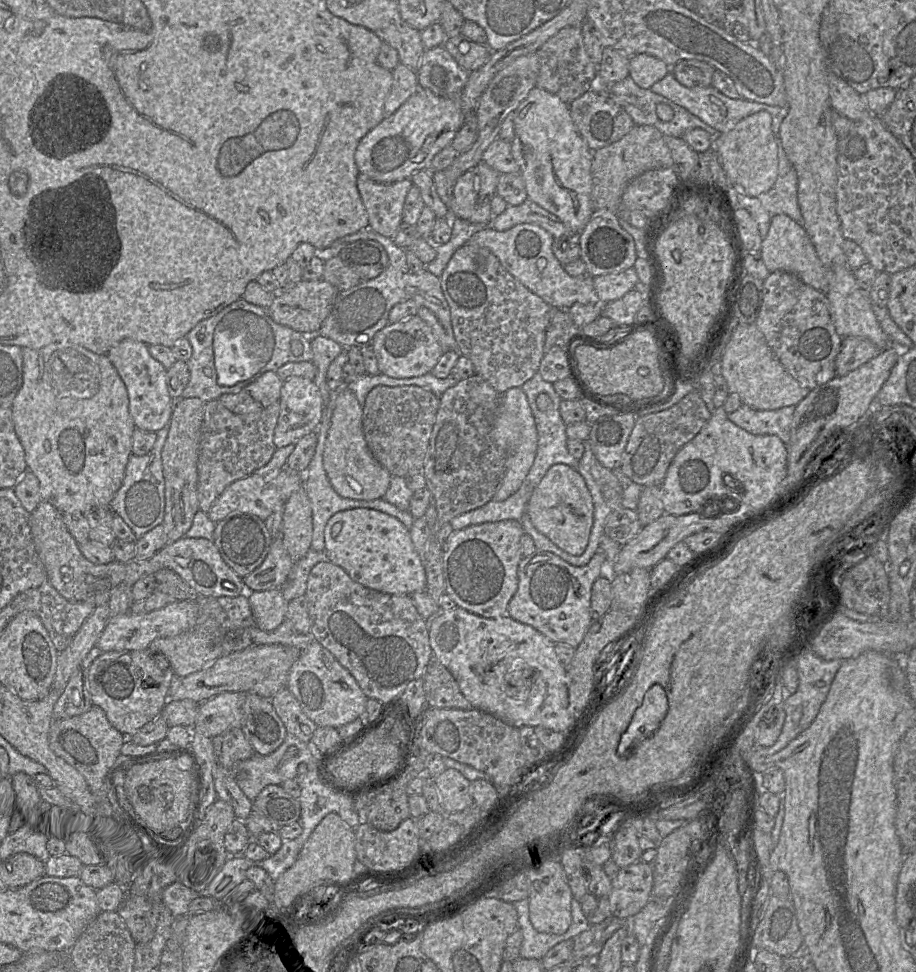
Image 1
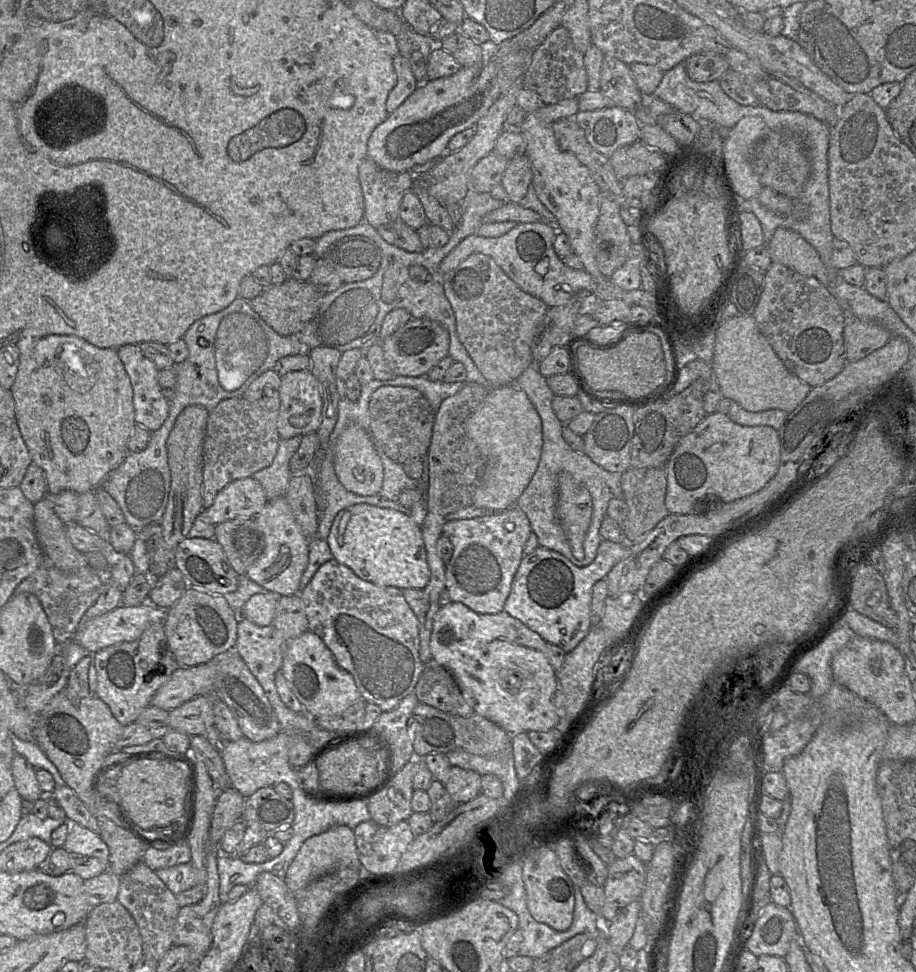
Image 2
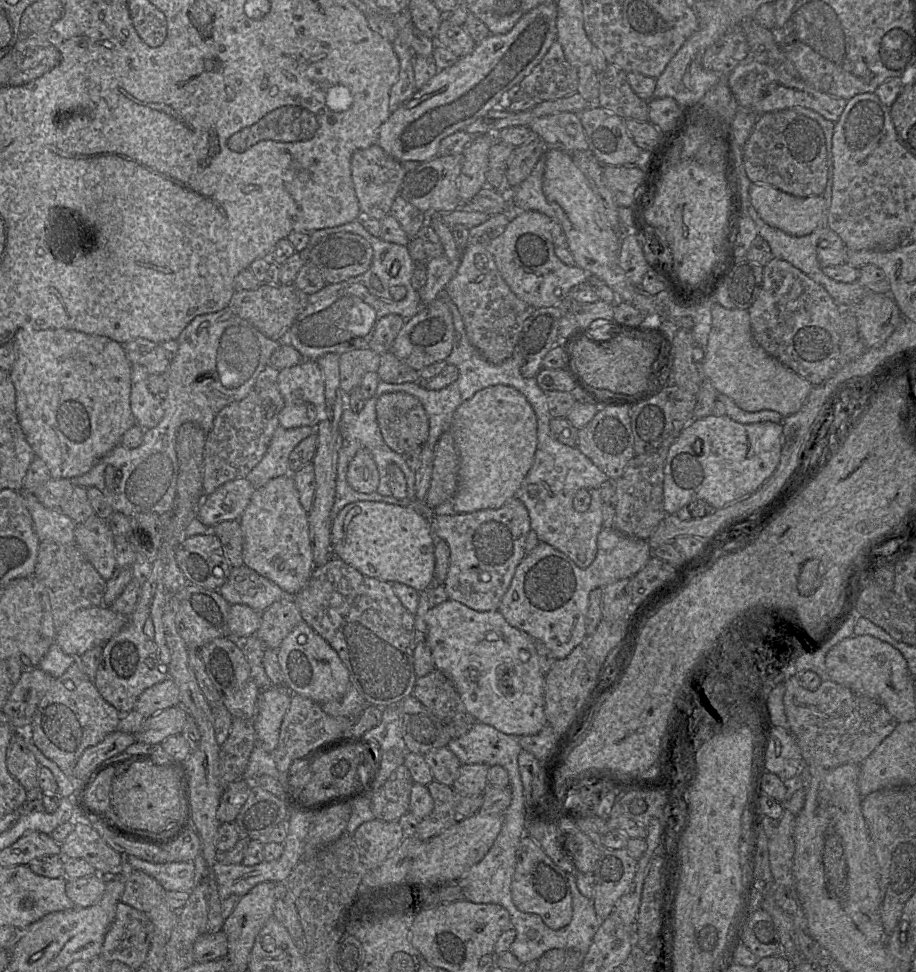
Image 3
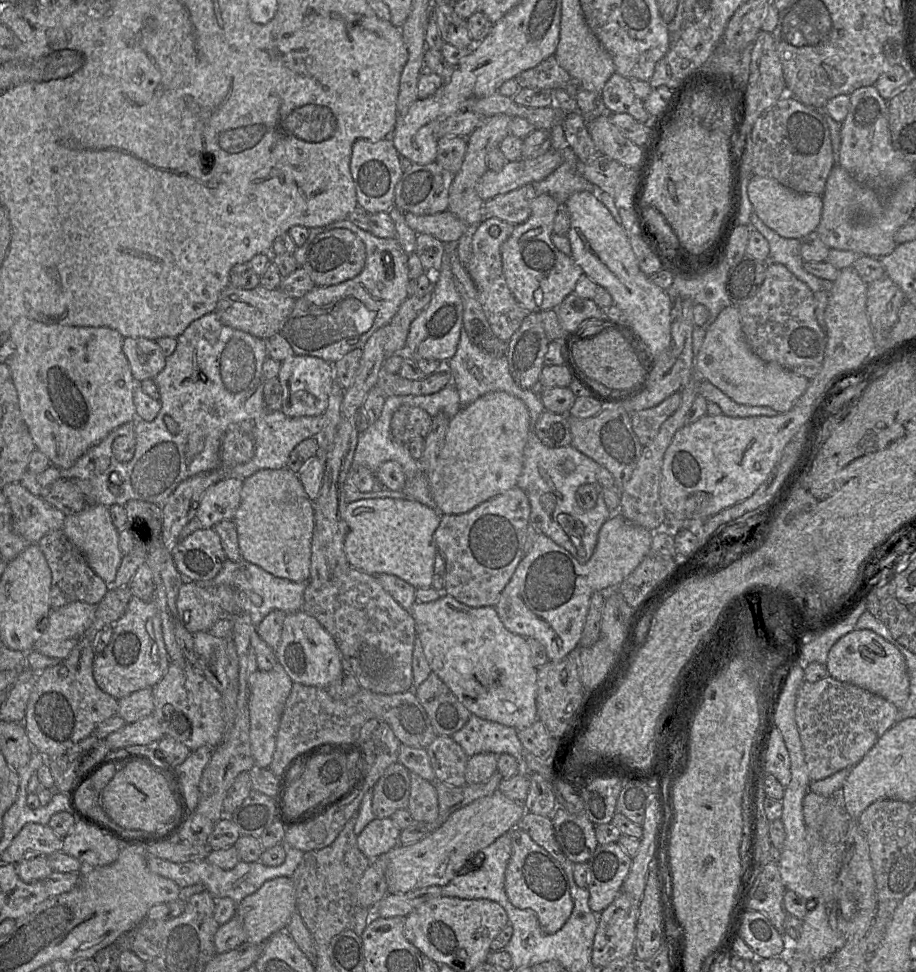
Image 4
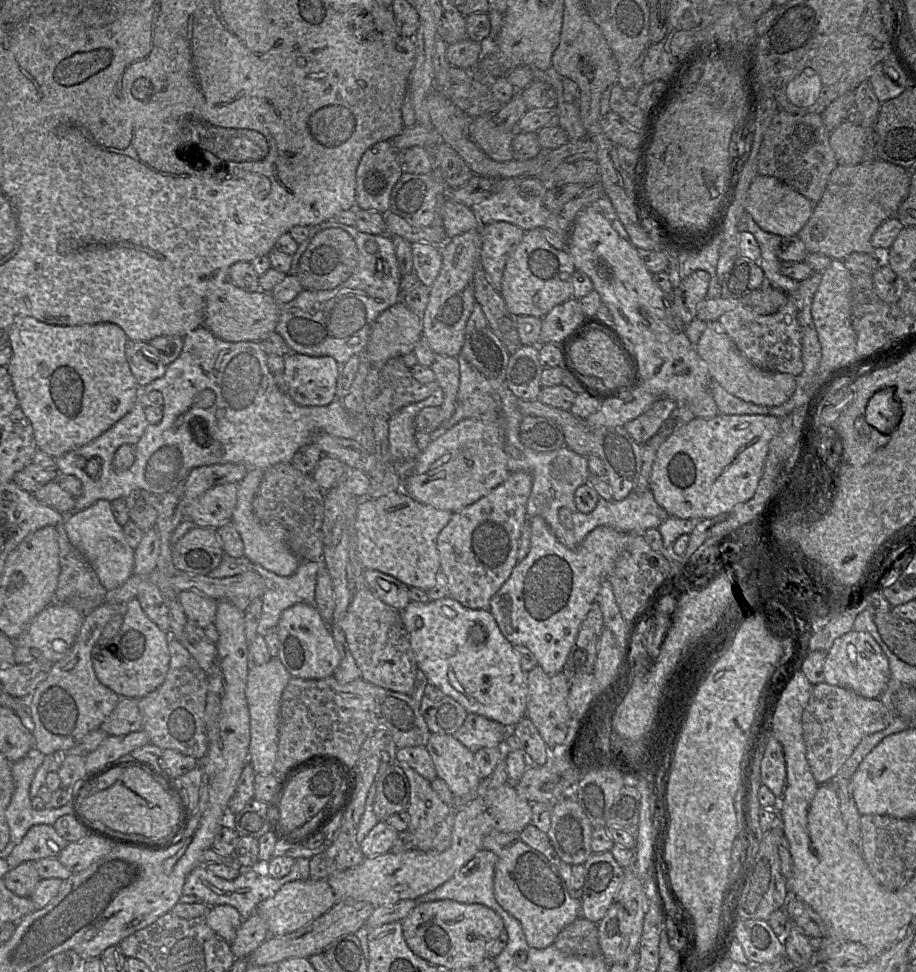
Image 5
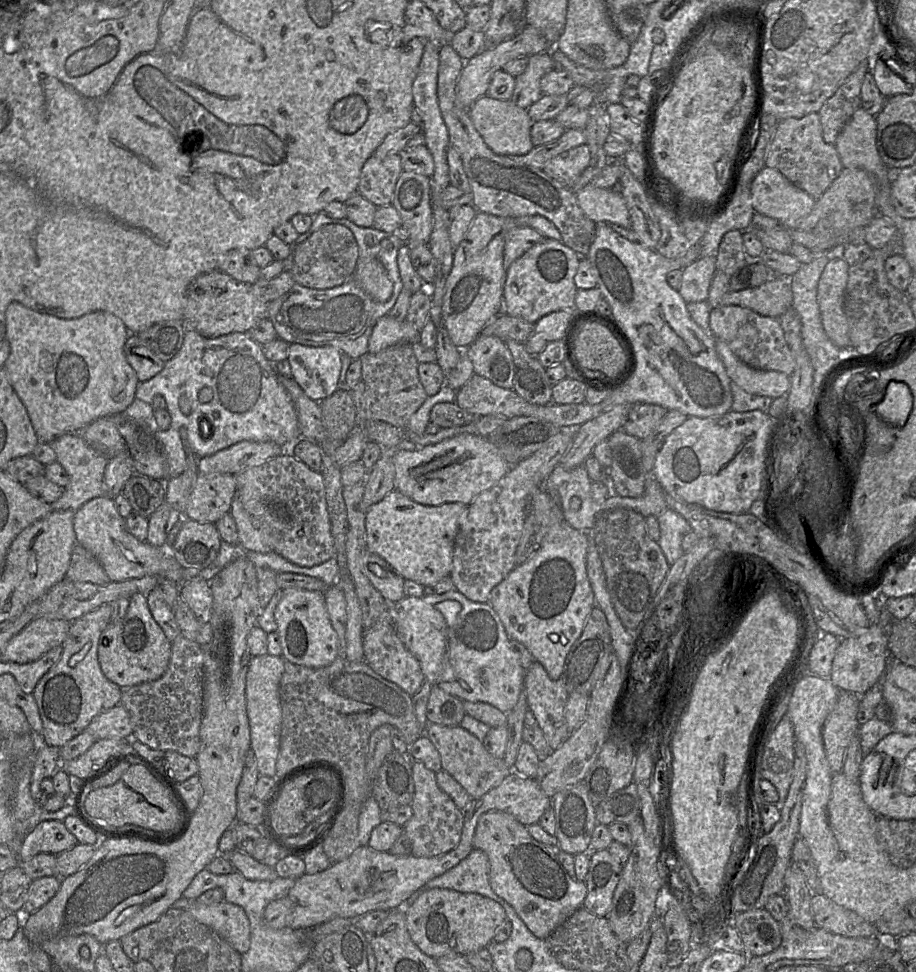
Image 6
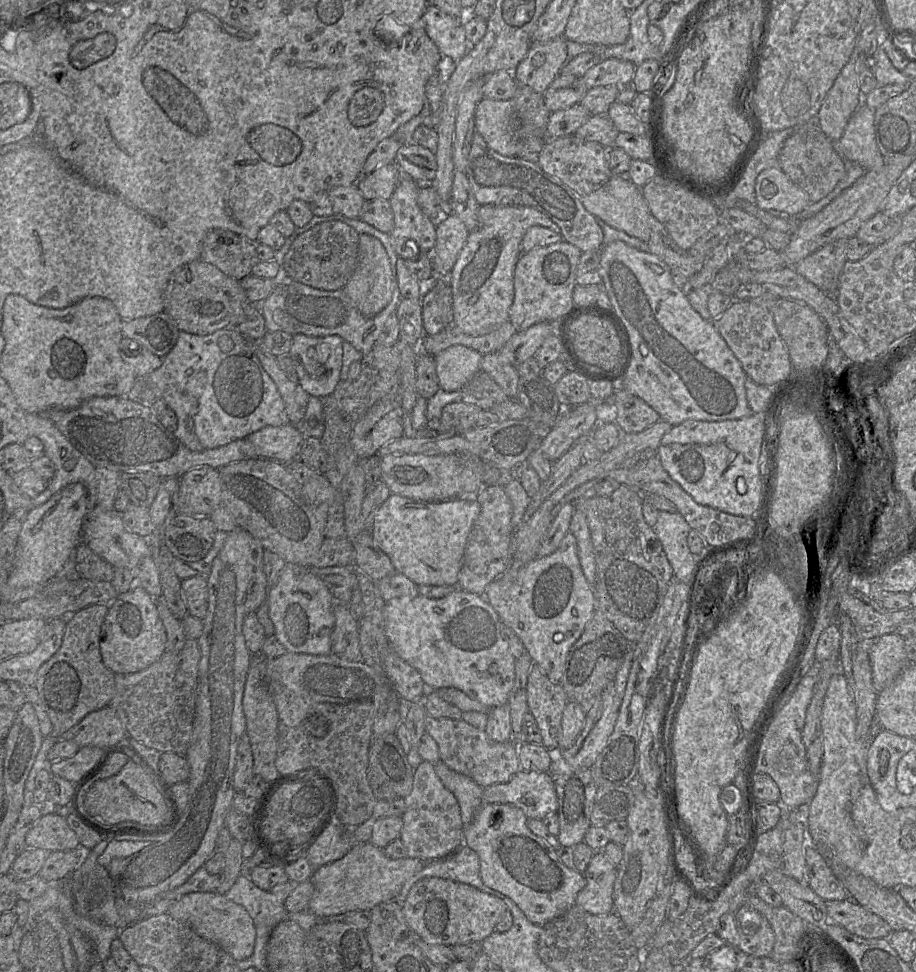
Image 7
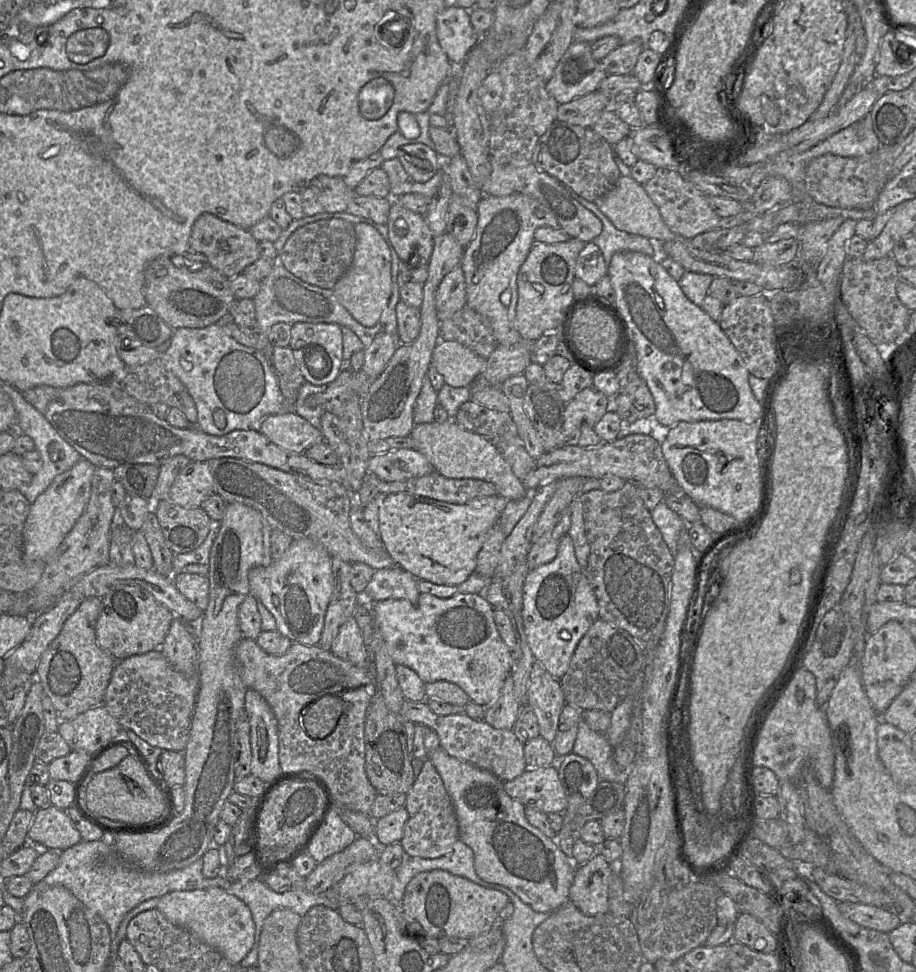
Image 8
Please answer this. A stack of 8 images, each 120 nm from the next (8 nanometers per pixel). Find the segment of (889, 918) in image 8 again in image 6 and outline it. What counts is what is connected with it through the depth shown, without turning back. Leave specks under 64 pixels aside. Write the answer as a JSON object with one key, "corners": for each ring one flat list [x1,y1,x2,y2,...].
{"corners":[[813,893,811,910,816,927,825,931,846,937,870,937,878,934,873,924,821,893]]}

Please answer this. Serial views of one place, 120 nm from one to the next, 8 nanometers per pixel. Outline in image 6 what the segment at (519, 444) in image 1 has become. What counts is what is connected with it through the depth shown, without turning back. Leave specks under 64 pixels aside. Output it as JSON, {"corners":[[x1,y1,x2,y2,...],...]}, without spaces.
{"corners":[[469,433,419,446,412,451,396,449,392,452,392,460,395,466,395,490,428,506,448,502,469,505,481,492,497,483,511,467,494,444,484,437]]}

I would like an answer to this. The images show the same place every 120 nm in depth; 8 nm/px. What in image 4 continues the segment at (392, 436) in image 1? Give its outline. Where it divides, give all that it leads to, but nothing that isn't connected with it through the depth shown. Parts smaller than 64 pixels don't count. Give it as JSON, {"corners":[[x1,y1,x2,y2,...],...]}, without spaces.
{"corners":[[402,405,391,419,391,434,401,443,409,444,417,437,425,438,432,426,433,417,420,407]]}

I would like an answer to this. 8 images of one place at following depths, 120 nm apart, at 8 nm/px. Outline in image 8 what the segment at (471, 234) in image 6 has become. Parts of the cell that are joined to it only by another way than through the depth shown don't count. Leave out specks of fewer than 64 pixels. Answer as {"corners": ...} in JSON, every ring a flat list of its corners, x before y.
{"corners":[[521,193,500,197,484,195,477,213,476,232,465,248,460,264,465,276,466,305,488,319,497,346,511,346,522,339,516,328,519,269,535,242,537,228,560,228,560,225,545,206]]}

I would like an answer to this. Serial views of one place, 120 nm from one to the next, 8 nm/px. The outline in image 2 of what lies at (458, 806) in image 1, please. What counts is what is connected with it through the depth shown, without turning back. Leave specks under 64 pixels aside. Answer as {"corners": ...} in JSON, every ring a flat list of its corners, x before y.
{"corners":[[452,766,444,787,454,802,466,803,481,793,481,775,473,770]]}

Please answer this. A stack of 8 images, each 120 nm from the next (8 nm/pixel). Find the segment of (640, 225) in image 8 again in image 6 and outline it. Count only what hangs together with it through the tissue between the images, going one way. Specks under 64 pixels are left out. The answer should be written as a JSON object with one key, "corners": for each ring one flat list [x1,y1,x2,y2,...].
{"corners":[[588,184,575,194,579,207,590,220,631,229,629,212,619,191]]}

